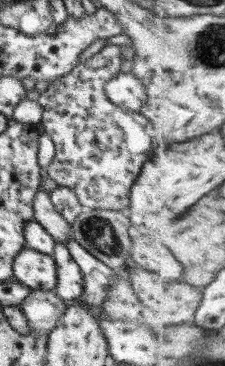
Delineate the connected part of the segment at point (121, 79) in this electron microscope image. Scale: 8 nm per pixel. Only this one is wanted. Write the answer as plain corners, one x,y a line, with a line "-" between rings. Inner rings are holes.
119,71
118,75
104,84
106,97
114,104
138,112
146,101
146,93
140,80
130,71

